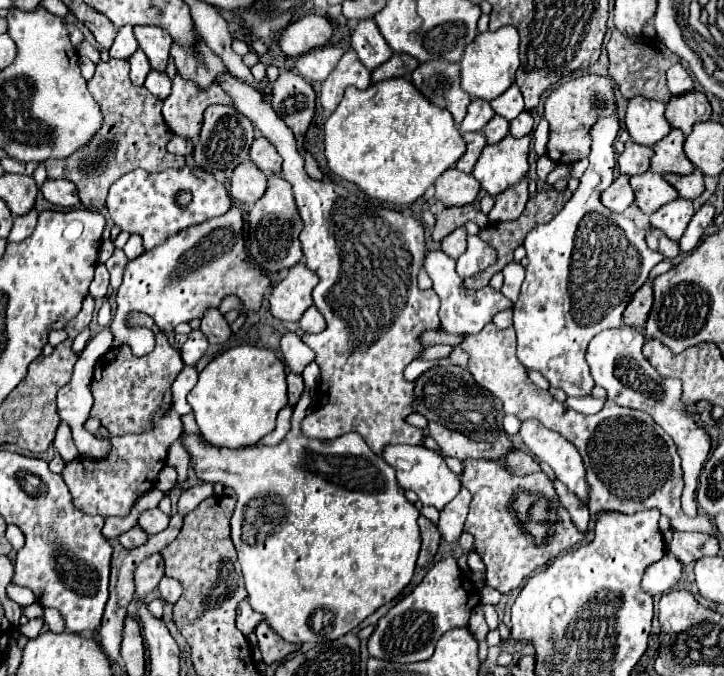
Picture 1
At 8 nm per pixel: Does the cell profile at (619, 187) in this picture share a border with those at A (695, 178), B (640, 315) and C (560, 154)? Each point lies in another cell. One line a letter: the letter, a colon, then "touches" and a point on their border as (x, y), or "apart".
A: apart
B: apart
C: apart

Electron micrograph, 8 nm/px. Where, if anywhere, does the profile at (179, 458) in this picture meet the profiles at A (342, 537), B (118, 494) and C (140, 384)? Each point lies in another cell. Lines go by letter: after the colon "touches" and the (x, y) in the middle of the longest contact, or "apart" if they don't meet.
A: touches (188, 453)
B: touches (167, 451)
C: apart

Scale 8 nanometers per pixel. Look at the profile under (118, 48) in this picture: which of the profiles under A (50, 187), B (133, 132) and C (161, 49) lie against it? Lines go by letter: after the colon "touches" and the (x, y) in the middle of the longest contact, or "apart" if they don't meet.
A: apart
B: touches (120, 58)
C: touches (135, 37)

